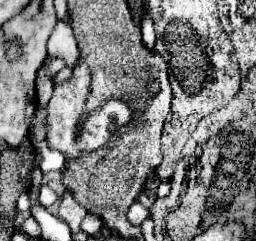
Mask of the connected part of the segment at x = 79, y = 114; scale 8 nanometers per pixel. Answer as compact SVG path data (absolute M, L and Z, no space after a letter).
M77 63L73 69L71 79L61 81L55 85L53 95L47 103L47 145L51 149L57 149L65 155L65 159L75 159L83 153L91 153L107 145L107 141L113 137L113 133L127 123L133 123L137 117L143 115L143 109L131 107L125 99L107 99L97 109L87 111L85 101L89 97L91 87L91 69L85 63Z

